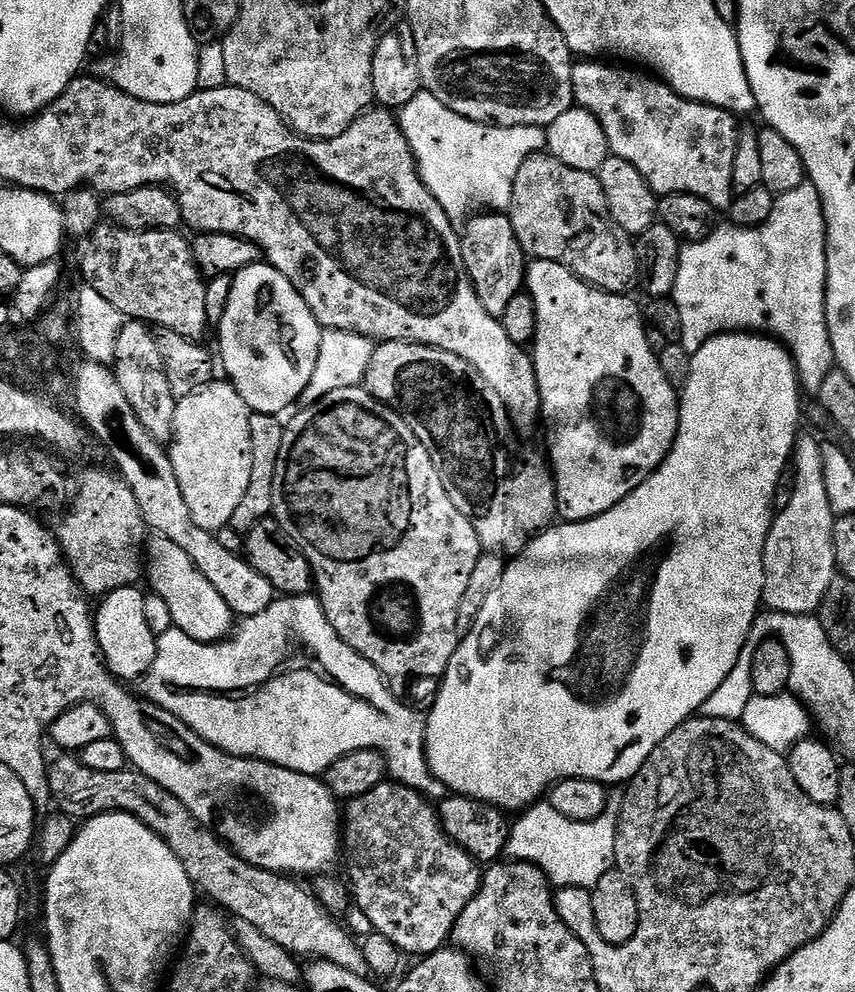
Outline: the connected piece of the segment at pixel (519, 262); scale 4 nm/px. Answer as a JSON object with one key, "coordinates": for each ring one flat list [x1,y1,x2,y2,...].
{"coordinates":[[488,210,480,215,484,216,473,215,463,225,460,238,462,262,482,306,486,306,490,315,499,318,510,303,510,298,514,298,525,287,526,253,507,215,496,210]]}

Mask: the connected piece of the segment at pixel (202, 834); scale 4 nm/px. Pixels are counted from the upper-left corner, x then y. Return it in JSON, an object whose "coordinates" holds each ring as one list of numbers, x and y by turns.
{"coordinates":[[72,754,61,755,61,760,52,760,48,770,48,781,52,791,52,799,55,807,66,816,71,816,73,821,83,822,92,820,96,816,101,816,107,812,125,812,138,822,142,822,154,834,158,834,178,854,178,862,186,866,186,874,190,874,190,882,201,893,204,892,213,905,219,906,229,917,250,922,250,926,258,926,266,938,271,938,273,942,278,942,287,952,291,952,297,958,311,958,312,960,326,960,342,966,359,976,368,976,369,970,366,966,366,958,362,954,359,943,339,924,337,917,326,911,321,906,311,891,308,892,295,879,278,872,268,872,265,868,259,868,253,864,248,864,240,856,236,855,219,836,210,828,198,822,170,790,162,790,154,778,146,778,146,774,123,768,114,774,102,774,102,770,90,770,90,766,80,763,79,759]]}

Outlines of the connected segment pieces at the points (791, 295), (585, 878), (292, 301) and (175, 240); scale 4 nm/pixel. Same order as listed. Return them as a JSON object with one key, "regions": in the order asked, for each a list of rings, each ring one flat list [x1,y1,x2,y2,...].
{"regions":[[[805,182,798,186,798,190,781,192,776,196,774,210,770,214,768,221,761,228,737,228,735,226,717,226,705,240,699,240,693,244,685,243,680,250,680,261,678,262,678,272,674,282,674,290,671,299,678,306,678,314,682,318,682,334,679,344,691,354,697,352,706,341,715,336,720,336,723,332,754,332,765,336,773,337,780,341,789,352,792,353,792,361,796,363,796,374,800,378,801,389,805,393,819,393,822,382,826,382,826,374,833,371,836,364,834,346,830,342,828,333,828,323,826,322,826,278,828,277,828,231,824,221,824,211,822,210,822,198,818,190,812,183]],[[537,802,521,816,524,817,517,824,515,821,514,839,506,849,507,855,513,861,525,860,538,866,553,885,590,890,602,874,613,871,616,863,615,815,605,814,590,821,574,822,570,818,562,818,554,806]],[[267,262,251,264,242,269,241,272,232,276,232,289,230,290,230,298,226,302,226,310,222,314,222,318,218,322,220,328,220,356,218,352,218,360,224,363,223,375,238,390,238,394,242,394,242,398,246,402,246,406,253,413,261,412,267,416,280,416,293,403,299,401,302,390,306,388,306,382,310,382,310,374,314,374,314,362,318,362,318,346,320,345,321,327,320,323,314,318,314,314,310,310,310,306,306,306,306,302,302,298,302,294,298,294,298,290,294,290,294,286,290,286,290,278,286,278,282,274,278,274,278,270]],[[108,222,101,223,99,228,79,241,80,272,84,275,83,283,102,294,124,318,142,320,149,326,174,330,174,334,182,334,182,338,200,342,205,339,204,331,210,328,204,305,206,280,192,258,191,243,187,239,183,240,180,234,179,231,162,228,135,232]]]}

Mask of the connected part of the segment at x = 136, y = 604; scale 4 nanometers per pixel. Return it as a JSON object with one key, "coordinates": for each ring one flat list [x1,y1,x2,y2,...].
{"coordinates":[[136,586,115,588,99,601,100,609,94,612,96,641,100,654,109,672,121,682,139,681,150,670,156,657,156,641,158,637,150,630,142,611,145,598,143,591]]}

